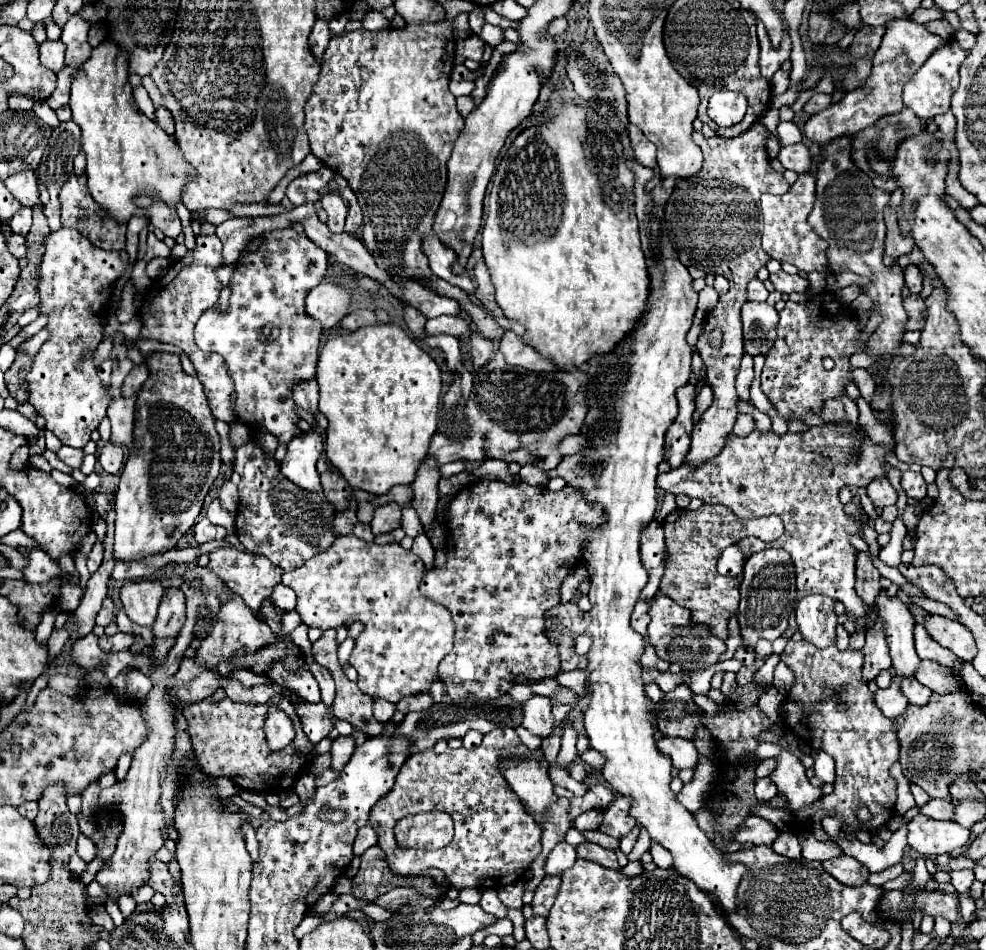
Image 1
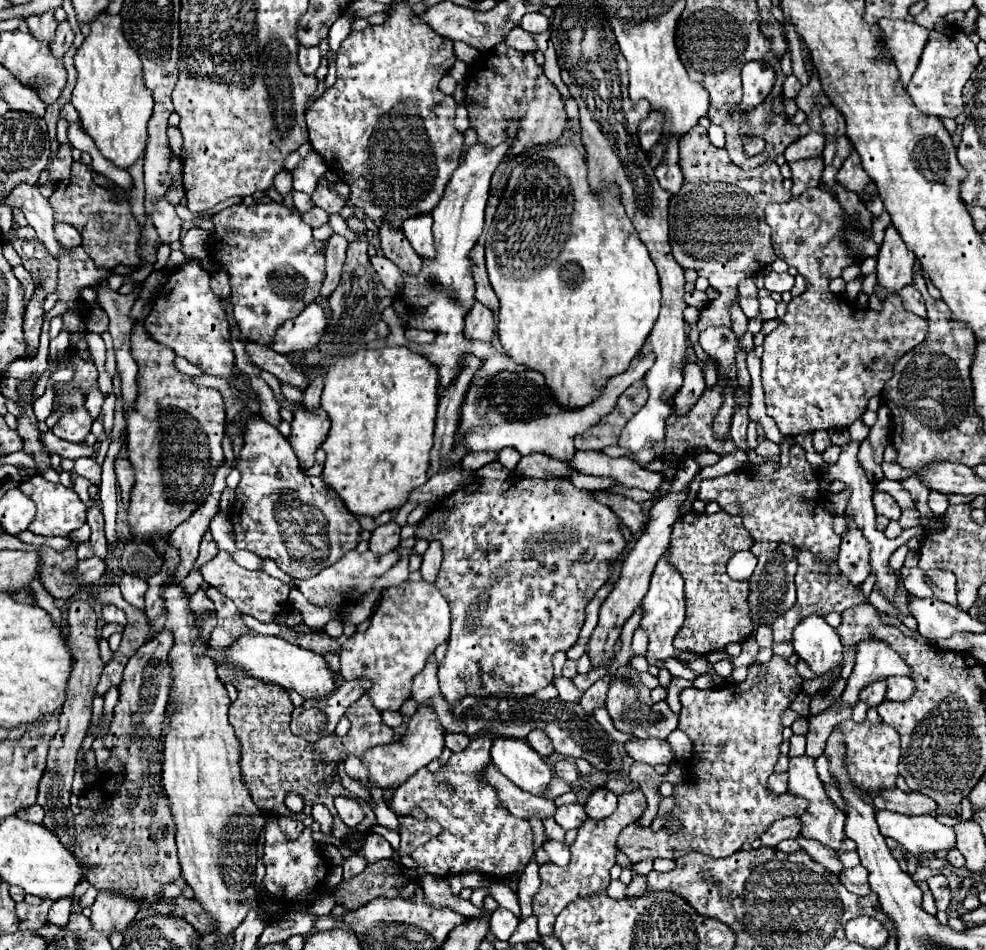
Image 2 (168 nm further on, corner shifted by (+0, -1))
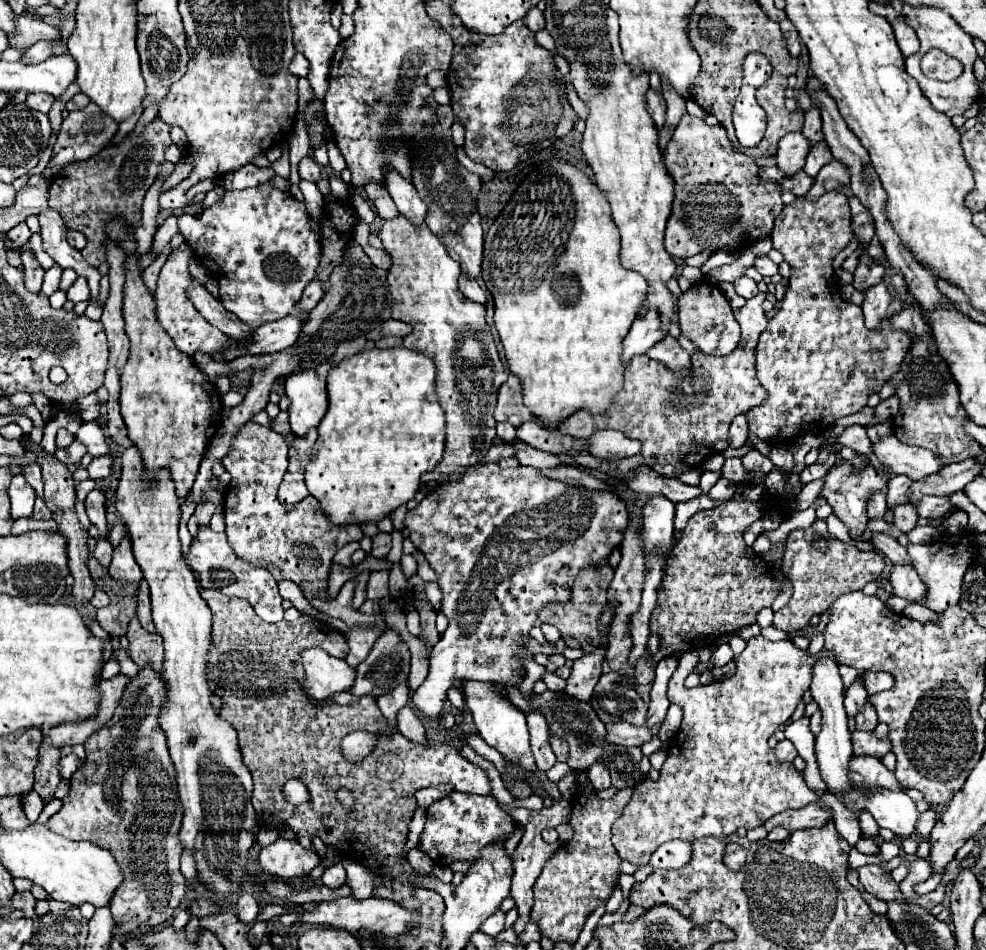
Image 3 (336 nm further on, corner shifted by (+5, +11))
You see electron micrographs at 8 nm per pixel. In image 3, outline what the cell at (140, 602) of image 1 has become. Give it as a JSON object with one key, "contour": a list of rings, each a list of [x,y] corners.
{"contour":[[[124,538],[120,546],[114,550],[108,572],[114,580],[122,580],[122,582],[140,582],[142,580],[142,570],[138,562],[134,560],[130,538]]]}

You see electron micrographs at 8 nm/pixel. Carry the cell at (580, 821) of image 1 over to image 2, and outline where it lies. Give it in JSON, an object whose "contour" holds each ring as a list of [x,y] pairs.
{"contour":[[[609,788],[595,790],[585,804],[587,816],[595,820],[603,820],[603,816],[611,816],[615,808],[617,808],[617,796]]]}

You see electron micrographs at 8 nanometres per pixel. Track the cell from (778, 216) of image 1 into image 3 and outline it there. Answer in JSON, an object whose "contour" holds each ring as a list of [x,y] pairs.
{"contour":[[[836,190],[822,194],[814,202],[796,198],[792,204],[782,208],[778,220],[774,222],[770,238],[774,248],[782,252],[784,260],[790,264],[792,276],[780,312],[768,322],[768,328],[760,334],[756,348],[756,376],[768,392],[768,400],[748,412],[748,424],[750,434],[756,434],[760,440],[782,442],[808,432],[822,434],[834,424],[834,420],[862,410],[868,394],[880,392],[884,382],[898,372],[900,362],[912,344],[910,334],[894,330],[890,318],[880,320],[880,326],[874,330],[866,328],[862,308],[842,300],[838,284],[834,282],[832,260],[850,244],[852,236],[848,198]]]}

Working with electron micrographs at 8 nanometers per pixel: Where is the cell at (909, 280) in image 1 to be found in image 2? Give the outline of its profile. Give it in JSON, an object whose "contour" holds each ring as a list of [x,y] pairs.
{"contour":[[[907,286],[899,292],[899,298],[903,300],[903,308],[907,312],[913,312],[917,314],[919,318],[925,318],[927,316],[927,310],[925,310],[925,302],[923,302],[923,296],[913,288],[913,286]]]}

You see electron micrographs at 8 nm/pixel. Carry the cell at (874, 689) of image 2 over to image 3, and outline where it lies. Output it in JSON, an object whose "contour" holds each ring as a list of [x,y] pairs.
{"contour":[[[866,700],[862,712],[858,712],[858,716],[856,716],[856,726],[862,730],[874,730],[876,724],[878,724],[878,718],[876,718],[874,706],[870,704],[870,700]]]}

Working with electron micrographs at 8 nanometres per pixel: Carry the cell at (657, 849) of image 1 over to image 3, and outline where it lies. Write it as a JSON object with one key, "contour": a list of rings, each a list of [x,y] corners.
{"contour":[[[670,840],[662,846],[656,848],[656,852],[650,856],[650,866],[652,868],[682,868],[690,862],[690,844],[684,840]]]}

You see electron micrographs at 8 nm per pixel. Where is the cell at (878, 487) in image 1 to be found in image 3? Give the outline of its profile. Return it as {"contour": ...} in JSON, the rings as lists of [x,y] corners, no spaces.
{"contour":[[[910,502],[906,504],[898,504],[892,508],[892,514],[894,514],[894,526],[900,530],[900,532],[910,532],[918,520],[918,514],[914,510],[914,506]]]}

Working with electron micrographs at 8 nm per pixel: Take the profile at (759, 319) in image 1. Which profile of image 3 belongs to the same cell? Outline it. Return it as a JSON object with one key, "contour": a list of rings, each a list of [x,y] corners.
{"contour":[[[746,276],[738,278],[738,280],[734,282],[734,288],[736,288],[736,294],[742,296],[742,298],[746,298],[746,300],[752,298],[754,294],[758,294],[758,286],[756,286],[756,282],[750,280],[750,278],[746,278]]]}

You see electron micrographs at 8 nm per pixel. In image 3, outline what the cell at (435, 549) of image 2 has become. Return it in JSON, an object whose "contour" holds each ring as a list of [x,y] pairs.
{"contour":[[[426,582],[426,596],[432,602],[432,606],[440,610],[440,596],[442,594],[440,594],[440,588],[438,588],[436,582]]]}

